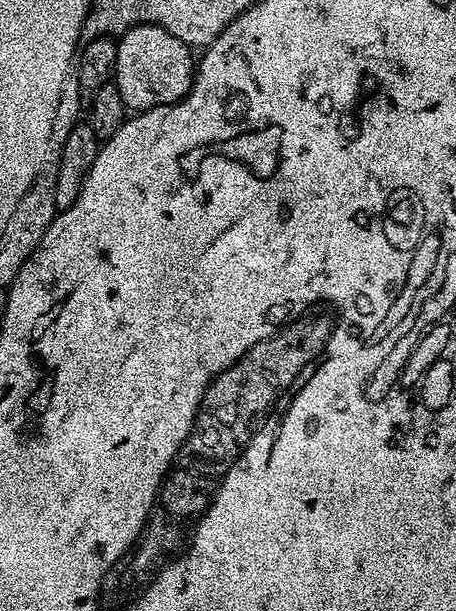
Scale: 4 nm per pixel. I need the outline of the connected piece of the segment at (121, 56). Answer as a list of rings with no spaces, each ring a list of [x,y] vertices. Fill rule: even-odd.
[[[142,24],[126,30],[116,39],[116,43],[113,78],[119,88],[119,96],[123,96],[126,111],[140,112],[166,106],[188,94],[193,86],[195,54],[186,42],[171,36],[171,32],[163,28]]]

